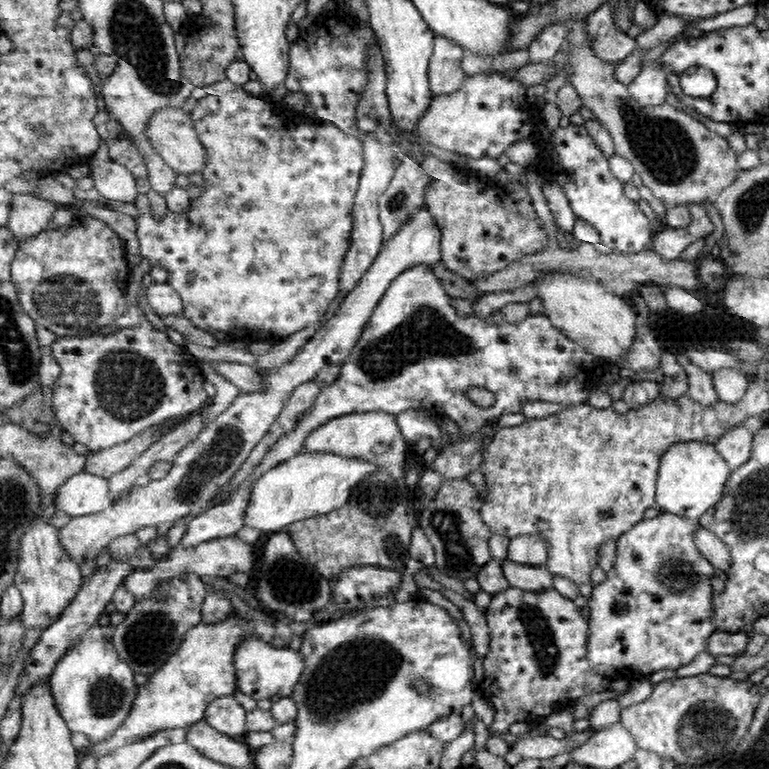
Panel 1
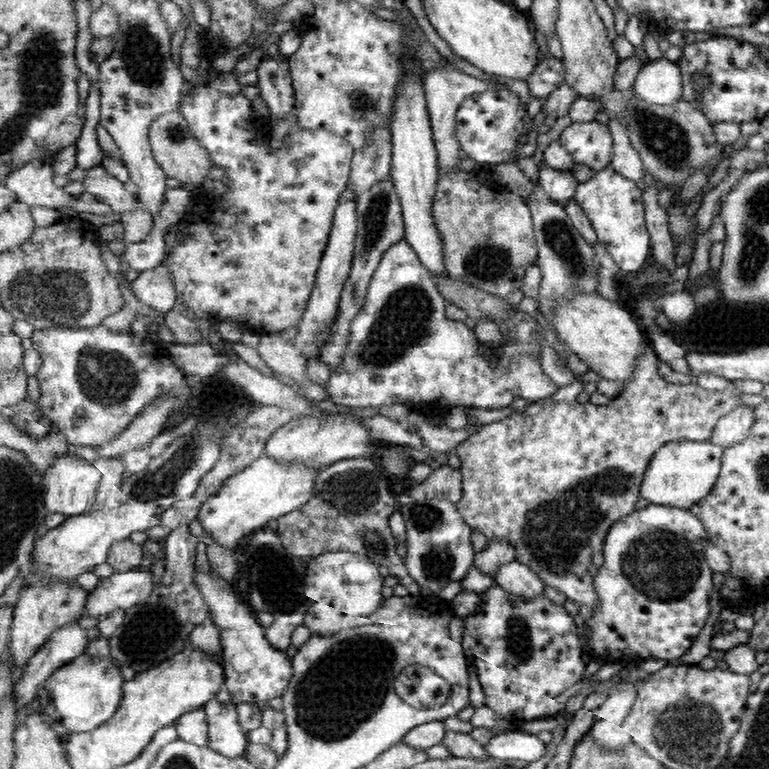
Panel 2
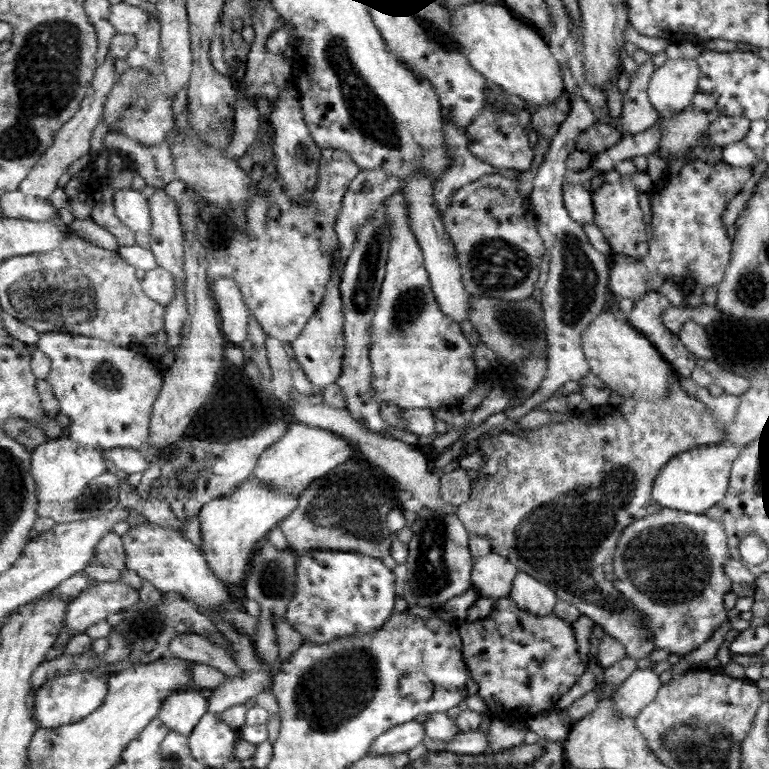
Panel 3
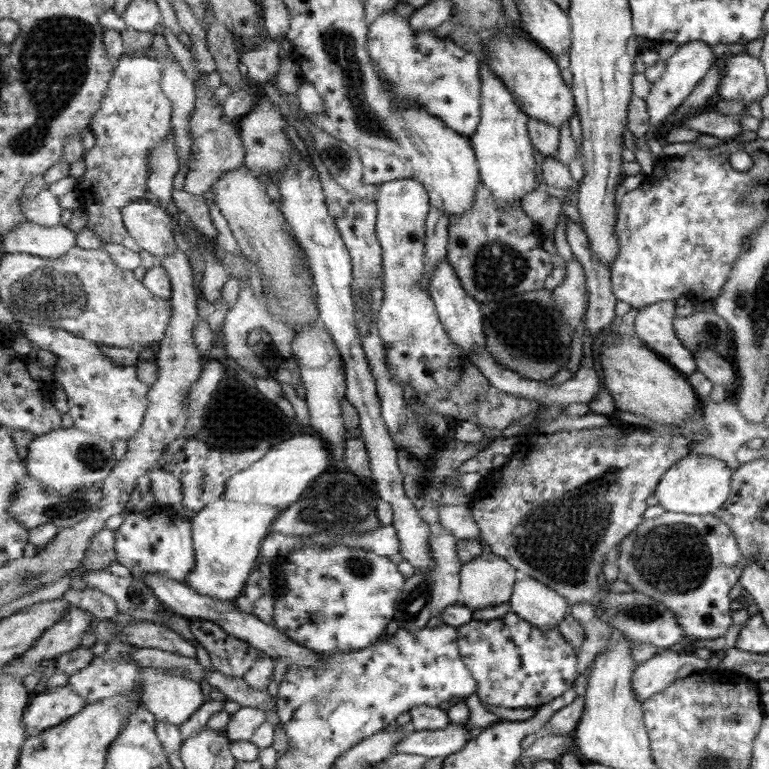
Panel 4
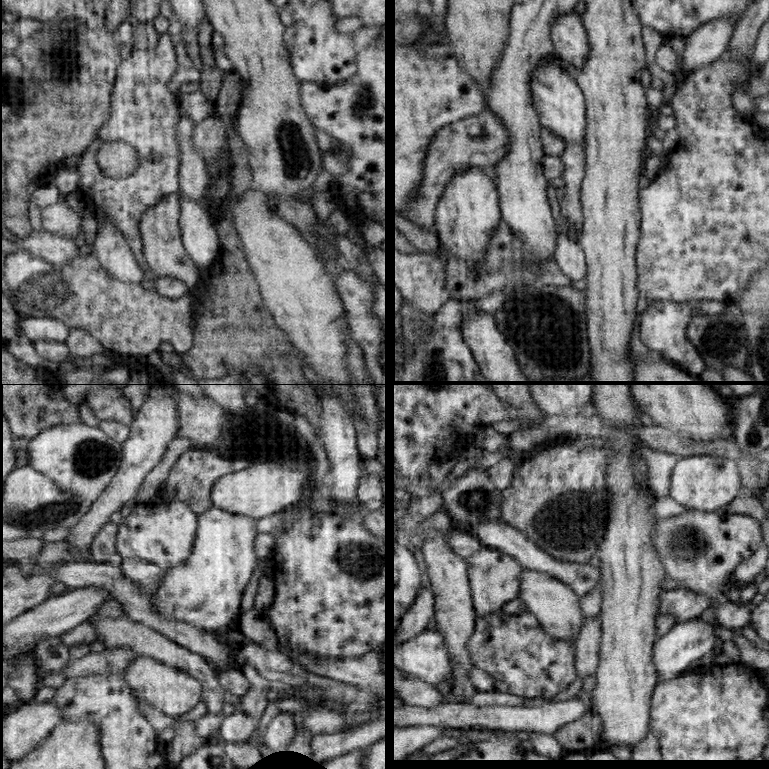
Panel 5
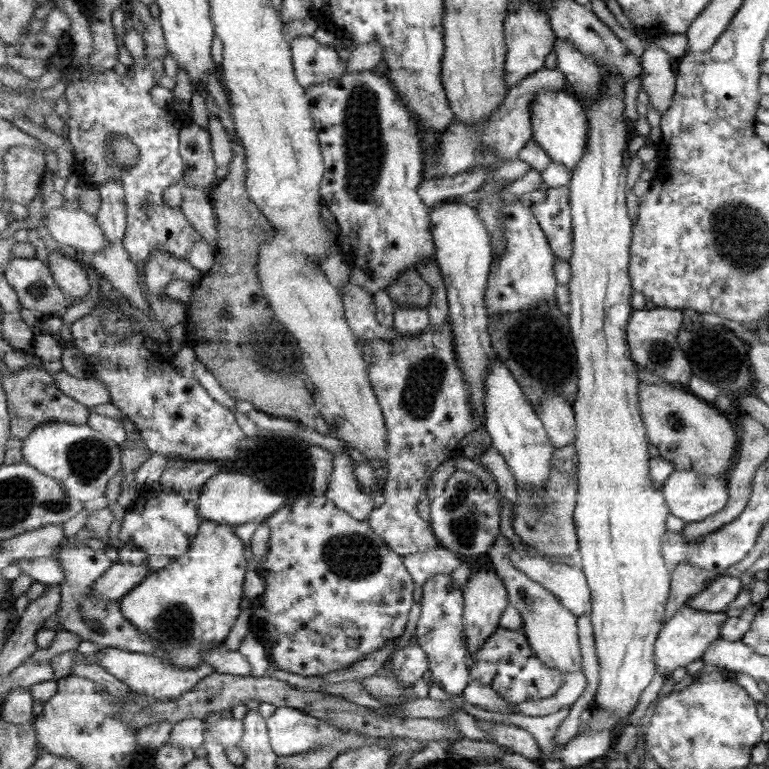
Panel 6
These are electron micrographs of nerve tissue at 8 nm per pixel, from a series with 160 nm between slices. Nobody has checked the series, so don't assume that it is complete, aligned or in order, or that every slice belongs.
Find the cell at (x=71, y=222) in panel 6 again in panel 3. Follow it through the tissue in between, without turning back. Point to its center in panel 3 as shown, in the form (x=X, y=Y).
(x=16, y=205)

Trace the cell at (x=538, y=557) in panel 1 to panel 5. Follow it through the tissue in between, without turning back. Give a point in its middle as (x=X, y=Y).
(x=495, y=578)

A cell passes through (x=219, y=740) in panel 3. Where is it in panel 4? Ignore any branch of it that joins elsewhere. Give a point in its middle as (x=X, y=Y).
(x=208, y=755)

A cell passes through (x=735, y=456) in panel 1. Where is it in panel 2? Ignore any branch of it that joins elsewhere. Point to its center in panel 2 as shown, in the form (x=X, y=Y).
(x=732, y=429)

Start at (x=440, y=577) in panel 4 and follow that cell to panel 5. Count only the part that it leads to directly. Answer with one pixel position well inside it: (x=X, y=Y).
(x=422, y=612)

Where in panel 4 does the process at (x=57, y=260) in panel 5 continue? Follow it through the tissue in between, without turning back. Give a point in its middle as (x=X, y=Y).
(x=54, y=242)

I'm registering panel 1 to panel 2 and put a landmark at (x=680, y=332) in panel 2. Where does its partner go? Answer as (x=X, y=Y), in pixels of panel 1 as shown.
(x=695, y=339)

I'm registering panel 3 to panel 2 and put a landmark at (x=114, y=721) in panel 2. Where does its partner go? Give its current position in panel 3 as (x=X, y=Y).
(x=108, y=717)

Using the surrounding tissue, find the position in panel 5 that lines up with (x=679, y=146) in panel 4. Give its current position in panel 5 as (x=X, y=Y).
(x=689, y=142)

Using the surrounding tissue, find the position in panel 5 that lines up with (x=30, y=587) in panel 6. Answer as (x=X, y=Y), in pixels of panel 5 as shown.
(x=32, y=587)

